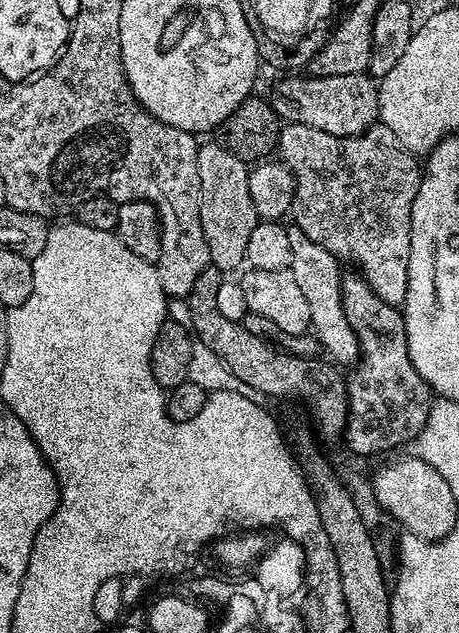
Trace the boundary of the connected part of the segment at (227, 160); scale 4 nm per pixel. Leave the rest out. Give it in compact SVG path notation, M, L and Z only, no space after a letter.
M210 141L198 148L196 170L200 173L200 225L204 225L211 264L223 273L237 272L246 257L248 237L252 237L252 229L260 222L248 194L250 167L247 160Z

